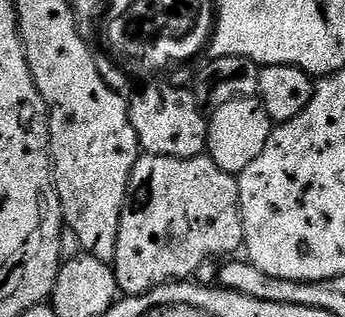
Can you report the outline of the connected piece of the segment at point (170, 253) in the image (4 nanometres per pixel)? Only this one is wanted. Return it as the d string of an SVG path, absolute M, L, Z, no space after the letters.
M140 156L131 172L127 198L117 231L117 255L113 262L120 294L140 297L158 285L194 278L194 273L210 257L235 255L243 249L243 220L239 210L239 183L232 174L221 171L210 157Z

